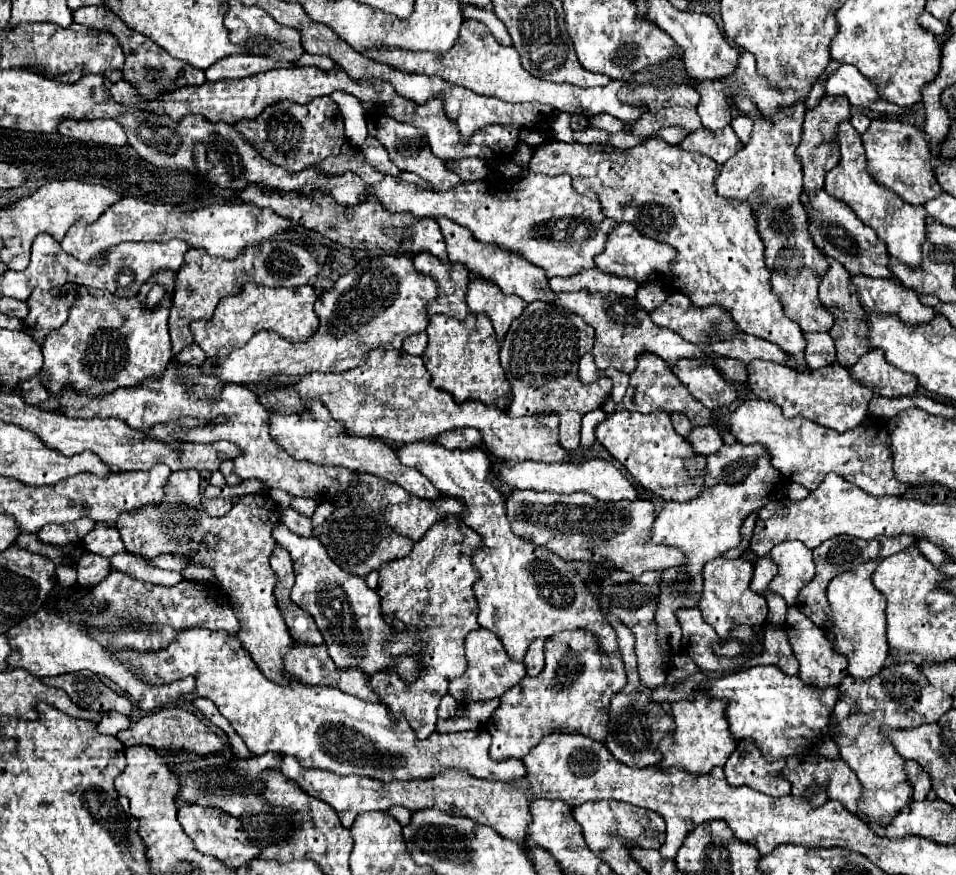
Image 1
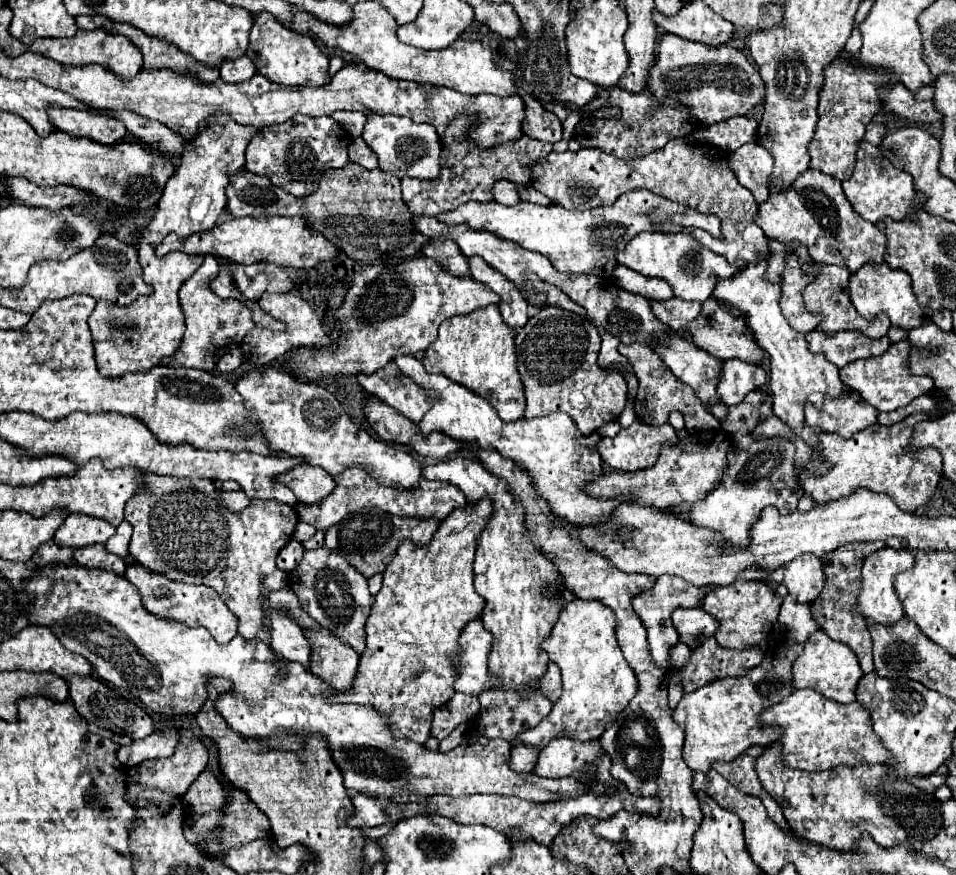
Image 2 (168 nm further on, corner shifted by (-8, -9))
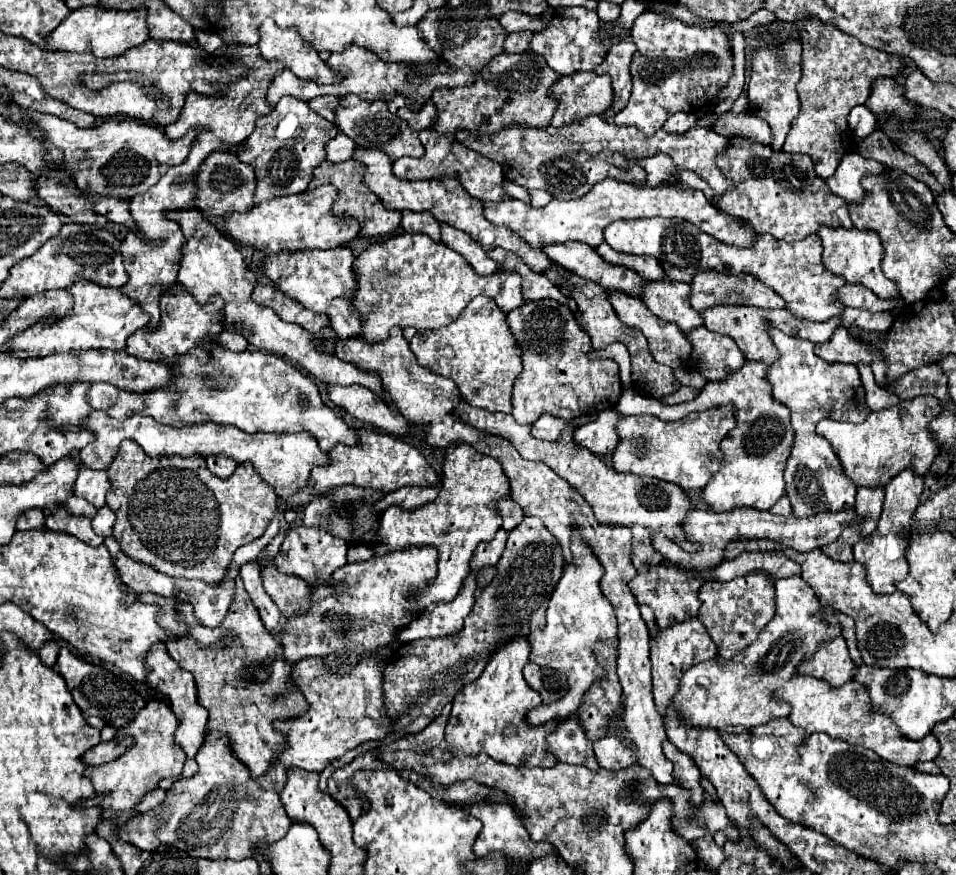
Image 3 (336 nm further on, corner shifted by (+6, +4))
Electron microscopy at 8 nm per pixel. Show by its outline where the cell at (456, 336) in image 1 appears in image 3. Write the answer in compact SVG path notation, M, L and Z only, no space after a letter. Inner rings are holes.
M473 298L449 326L417 332L409 344L417 362L439 376L453 380L471 406L489 412L511 410L511 388L521 372L521 360L515 338L505 324L505 312L501 312L491 298Z

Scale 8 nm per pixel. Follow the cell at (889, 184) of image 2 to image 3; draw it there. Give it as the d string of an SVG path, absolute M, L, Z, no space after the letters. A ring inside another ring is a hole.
M851 150L843 156L837 172L827 178L827 186L833 194L841 196L847 202L863 202L867 196L867 190L863 188L863 178L865 176L877 176L887 170L885 164L875 162L871 158L861 156L859 152Z

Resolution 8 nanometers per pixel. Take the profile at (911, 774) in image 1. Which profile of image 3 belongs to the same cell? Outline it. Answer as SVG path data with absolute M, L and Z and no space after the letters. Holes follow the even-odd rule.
M795 674L785 682L783 688L775 692L775 698L791 706L791 714L787 716L789 722L797 728L803 728L807 736L811 736L813 732L825 732L831 738L841 738L849 742L851 746L865 746L880 758L899 766L915 766L917 762L935 760L939 754L939 742L933 734L929 734L929 738L923 738L921 742L909 742L899 738L897 726L893 726L889 718L877 714L871 708L869 692L863 686L857 686L857 682L853 680L849 680L841 688L831 688L827 682L821 682L817 678Z

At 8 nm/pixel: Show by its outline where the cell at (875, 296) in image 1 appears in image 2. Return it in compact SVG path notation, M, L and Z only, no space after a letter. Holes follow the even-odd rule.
M867 263L867 267L861 267L859 271L851 273L849 277L849 297L855 305L857 313L865 319L873 319L877 313L887 313L893 325L901 325L903 329L911 329L917 323L931 321L929 309L917 303L917 297L911 291L911 277L907 271L891 269L883 263L883 267L875 267L873 263Z

